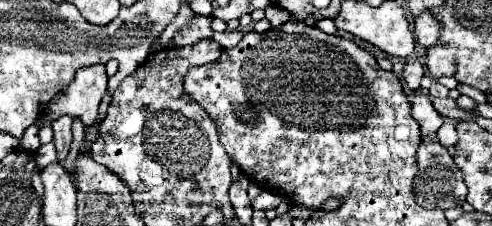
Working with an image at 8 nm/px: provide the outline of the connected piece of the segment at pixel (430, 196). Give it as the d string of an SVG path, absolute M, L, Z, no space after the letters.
M424 140L418 148L418 172L414 178L414 198L422 208L448 210L466 202L466 184L448 150L434 140Z

